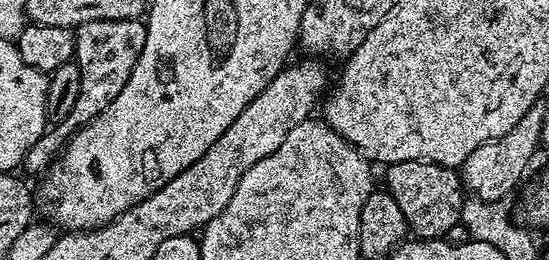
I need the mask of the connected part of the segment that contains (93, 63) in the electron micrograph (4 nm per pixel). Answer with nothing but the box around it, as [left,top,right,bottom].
[22,19,147,175]

